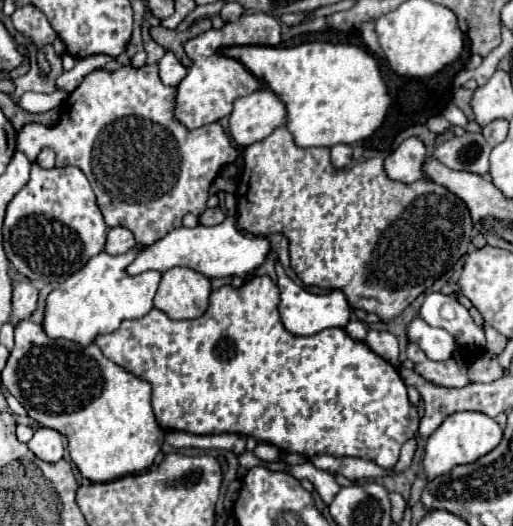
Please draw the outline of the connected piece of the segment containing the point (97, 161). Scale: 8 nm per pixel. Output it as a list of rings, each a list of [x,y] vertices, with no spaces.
[[[128,64],[116,72],[100,68],[86,74],[82,84],[60,104],[60,120],[54,126],[24,124],[16,136],[16,150],[24,152],[28,160],[34,162],[40,150],[52,148],[56,152],[56,166],[80,168],[92,184],[106,224],[110,228],[130,228],[138,246],[148,246],[170,230],[180,228],[184,214],[192,212],[200,216],[206,210],[210,184],[222,166],[234,162],[238,156],[220,122],[188,130],[174,118],[174,106],[176,86],[162,84],[156,64],[144,64],[142,68]]]

